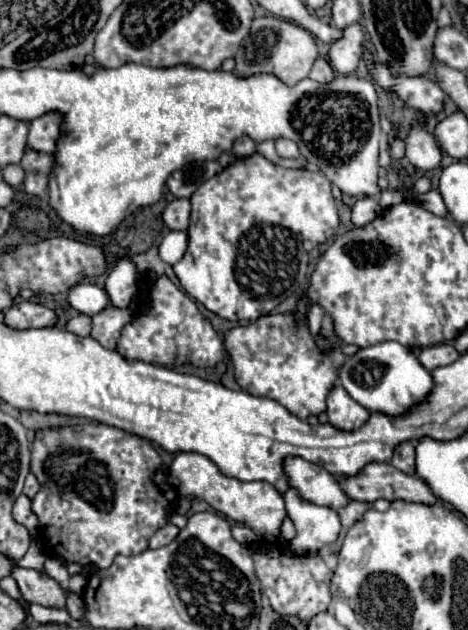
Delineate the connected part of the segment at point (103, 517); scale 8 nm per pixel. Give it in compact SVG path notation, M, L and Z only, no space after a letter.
M105 424L39 430L33 440L31 472L41 484L41 490L33 498L33 512L45 530L45 552L65 562L79 562L81 566L109 568L117 554L129 556L147 550L149 538L167 524L175 502L175 490L169 484L157 450L147 440Z

